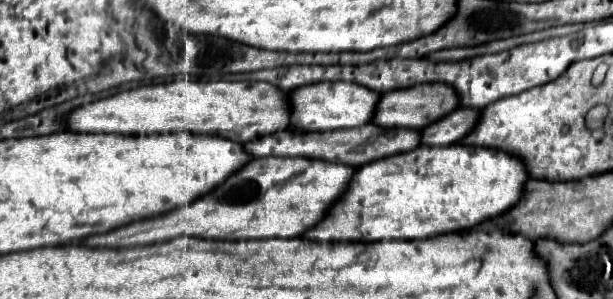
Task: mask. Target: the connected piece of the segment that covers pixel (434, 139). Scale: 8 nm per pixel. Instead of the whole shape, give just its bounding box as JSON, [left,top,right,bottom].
[420,108,480,146]

